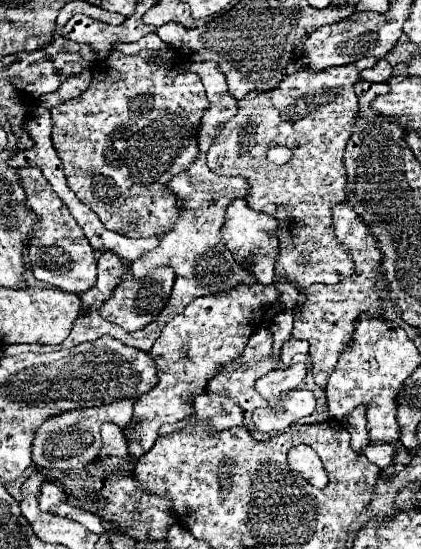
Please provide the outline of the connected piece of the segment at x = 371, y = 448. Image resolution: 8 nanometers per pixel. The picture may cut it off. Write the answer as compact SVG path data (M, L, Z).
M371 443L363 451L371 463L376 464L381 470L384 470L392 464L392 458L395 452L395 445L389 443Z

